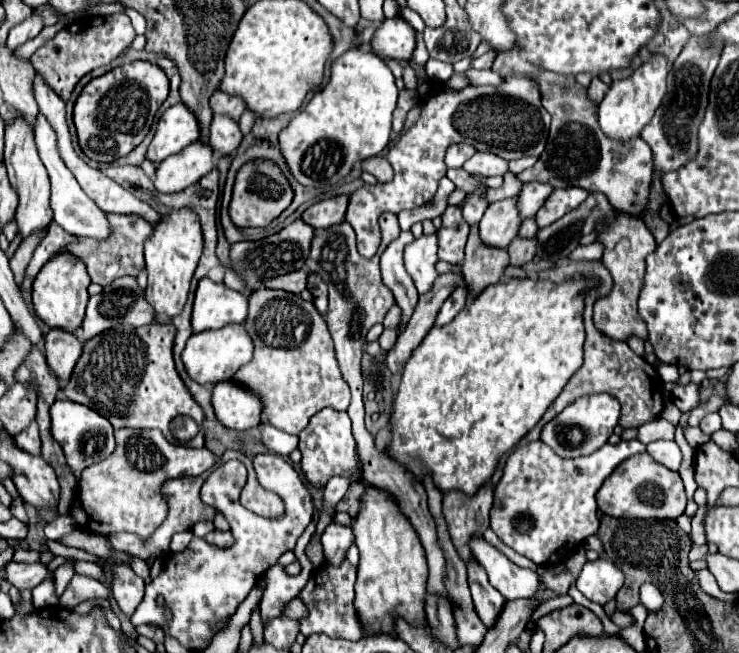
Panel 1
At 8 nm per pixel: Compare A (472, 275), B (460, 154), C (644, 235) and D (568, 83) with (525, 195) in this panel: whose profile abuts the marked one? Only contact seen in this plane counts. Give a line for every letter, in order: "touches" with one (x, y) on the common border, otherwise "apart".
A: apart
B: apart
C: apart
D: touches (541, 182)

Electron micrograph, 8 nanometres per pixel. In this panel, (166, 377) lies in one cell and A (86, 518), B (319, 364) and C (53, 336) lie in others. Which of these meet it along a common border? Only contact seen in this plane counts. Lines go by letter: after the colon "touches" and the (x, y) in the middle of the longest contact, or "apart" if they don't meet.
A: touches (150, 428)
B: apart
C: touches (74, 365)

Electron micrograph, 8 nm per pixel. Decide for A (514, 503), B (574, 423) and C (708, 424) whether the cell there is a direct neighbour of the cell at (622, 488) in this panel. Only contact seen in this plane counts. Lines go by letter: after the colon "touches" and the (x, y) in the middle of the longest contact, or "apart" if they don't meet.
A: touches (608, 475)
B: apart
C: apart

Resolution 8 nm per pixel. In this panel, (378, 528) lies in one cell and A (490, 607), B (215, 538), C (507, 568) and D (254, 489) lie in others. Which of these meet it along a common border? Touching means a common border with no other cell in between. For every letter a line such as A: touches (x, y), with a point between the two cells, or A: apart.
A: apart
B: apart
C: apart
D: apart

